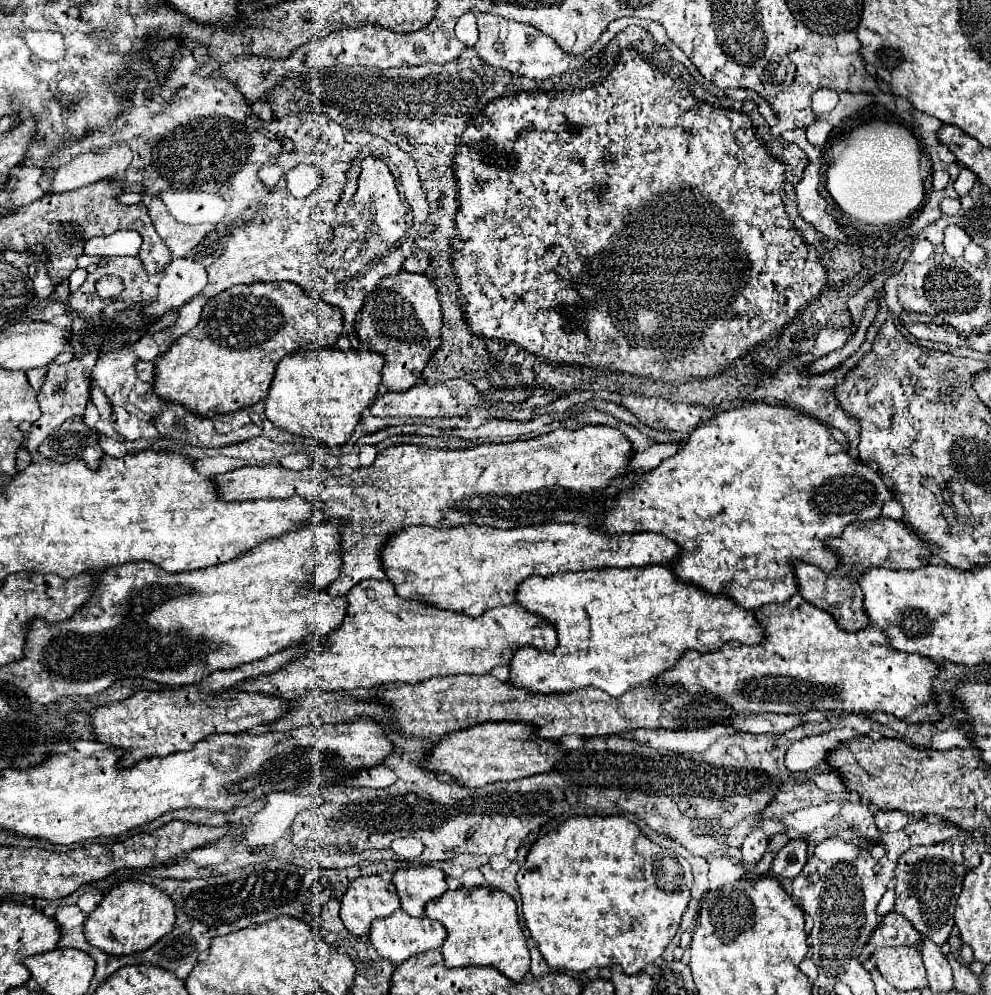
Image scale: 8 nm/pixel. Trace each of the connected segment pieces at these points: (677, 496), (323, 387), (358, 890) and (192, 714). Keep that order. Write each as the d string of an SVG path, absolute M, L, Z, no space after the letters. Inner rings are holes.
M750 403L750 405L742 405L736 409L728 409L728 411L720 411L714 417L702 421L690 435L686 441L680 443L680 449L676 451L676 455L664 459L656 469L650 469L642 475L636 477L636 483L632 487L628 487L626 491L620 491L618 497L612 501L612 505L604 507L604 519L602 523L598 523L594 527L594 531L602 531L606 535L618 535L618 533L642 533L642 531L652 531L652 533L660 533L666 535L668 539L672 539L678 545L678 557L672 561L672 571L674 575L686 583L686 585L696 585L700 589L704 589L706 593L714 593L714 595L726 595L730 597L736 605L742 605L744 609L758 609L766 603L782 603L786 599L790 599L794 593L798 593L798 585L794 581L794 569L792 563L794 561L806 561L810 565L820 567L822 571L832 571L838 567L838 557L832 555L830 551L824 549L824 541L828 537L838 537L842 535L844 527L852 521L872 521L876 517L880 517L880 509L882 503L886 499L892 499L894 493L886 487L886 483L882 481L878 471L872 471L872 467L868 463L862 461L854 461L848 455L848 449L842 447L830 433L830 429L822 423L818 423L816 419L810 419L808 415L802 415L786 405L770 405L770 403Z
M304 349L286 355L274 373L272 385L264 399L266 417L282 431L314 437L330 447L344 445L362 411L374 403L380 387L384 359L374 351L340 351L340 349Z
M358 877L342 897L340 917L352 935L368 935L374 919L388 917L400 907L394 883L382 877Z
M288 647L284 651L268 655L266 659L258 659L236 669L214 671L202 677L198 683L186 687L138 691L120 703L92 709L92 733L96 741L126 751L126 755L120 759L120 767L130 767L144 757L164 757L176 751L190 751L194 743L206 739L212 733L242 733L260 725L268 725L282 717L290 709L290 703L262 693L234 691L234 687L248 677L274 673L302 653L304 651L300 651L300 647Z

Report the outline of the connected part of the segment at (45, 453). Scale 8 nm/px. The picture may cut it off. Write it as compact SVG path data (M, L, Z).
M72 417L64 421L58 431L54 431L46 443L40 447L42 457L68 463L68 461L86 461L90 469L100 465L104 451L98 445L98 433L84 425L82 417Z

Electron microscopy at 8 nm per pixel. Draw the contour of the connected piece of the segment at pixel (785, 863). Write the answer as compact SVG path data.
M790 839L774 857L770 871L778 879L794 879L808 859L808 841L806 839Z

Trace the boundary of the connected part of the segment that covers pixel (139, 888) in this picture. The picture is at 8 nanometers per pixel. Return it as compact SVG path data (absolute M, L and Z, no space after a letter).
M124 881L104 895L102 903L84 923L86 941L110 955L132 955L152 947L174 929L174 901L156 885L142 881Z

